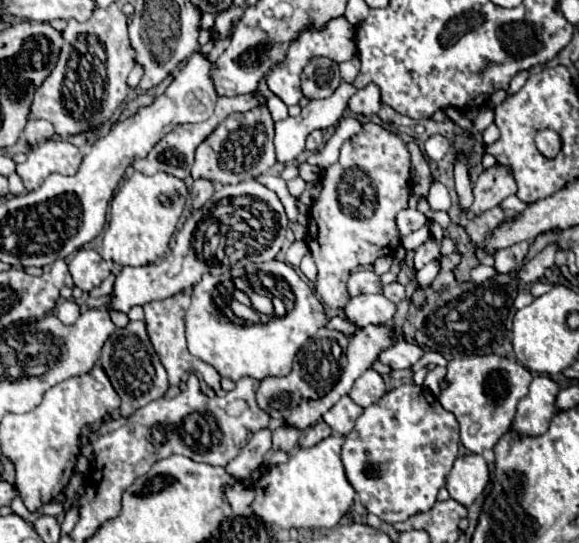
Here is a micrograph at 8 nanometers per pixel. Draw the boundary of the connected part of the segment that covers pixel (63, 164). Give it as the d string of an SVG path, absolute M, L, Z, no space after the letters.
M44 140L34 150L30 150L24 164L16 166L16 174L22 178L26 190L30 192L30 190L36 190L48 178L48 174L58 172L58 174L64 174L64 176L72 176L74 172L78 172L80 162L82 162L82 154L74 144L70 144L66 140Z

